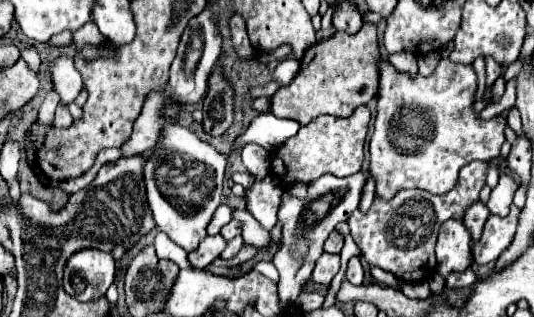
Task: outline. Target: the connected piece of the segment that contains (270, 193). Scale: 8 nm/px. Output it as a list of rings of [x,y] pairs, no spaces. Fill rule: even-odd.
[[[268,175],[262,181],[256,181],[252,189],[248,191],[248,211],[260,221],[260,225],[266,231],[272,231],[276,225],[276,211],[280,205],[280,195],[282,195],[282,185],[276,181],[274,175]]]

